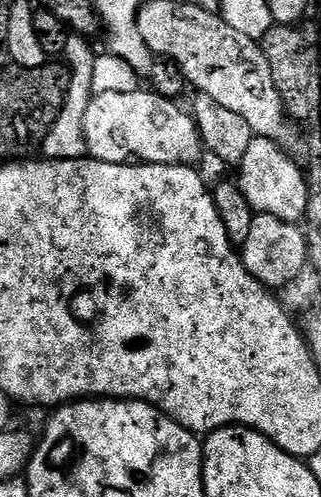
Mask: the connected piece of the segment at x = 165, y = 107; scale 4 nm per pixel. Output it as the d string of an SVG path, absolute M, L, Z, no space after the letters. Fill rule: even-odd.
M149 89L93 96L83 125L89 158L105 163L197 164L197 159L204 155L202 134L193 114L189 110L181 111L178 106L175 100L161 99Z

